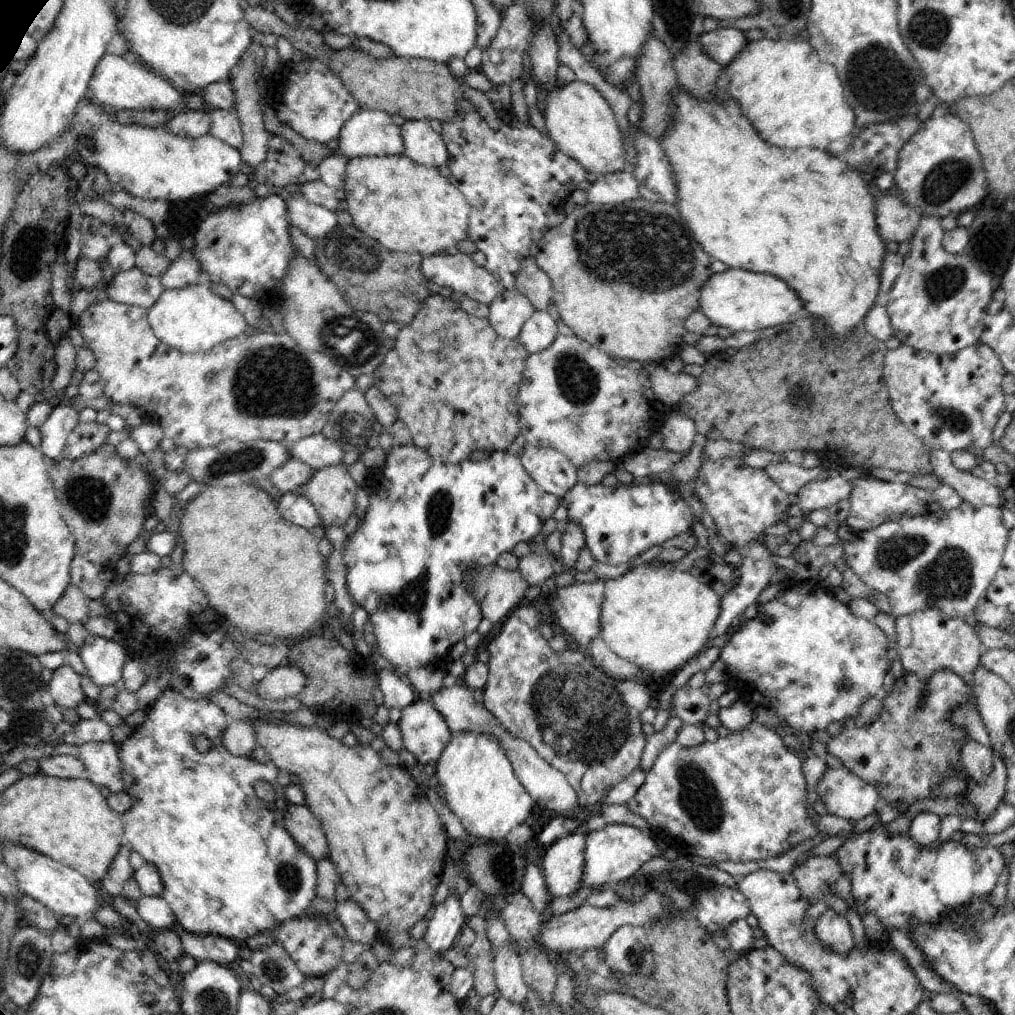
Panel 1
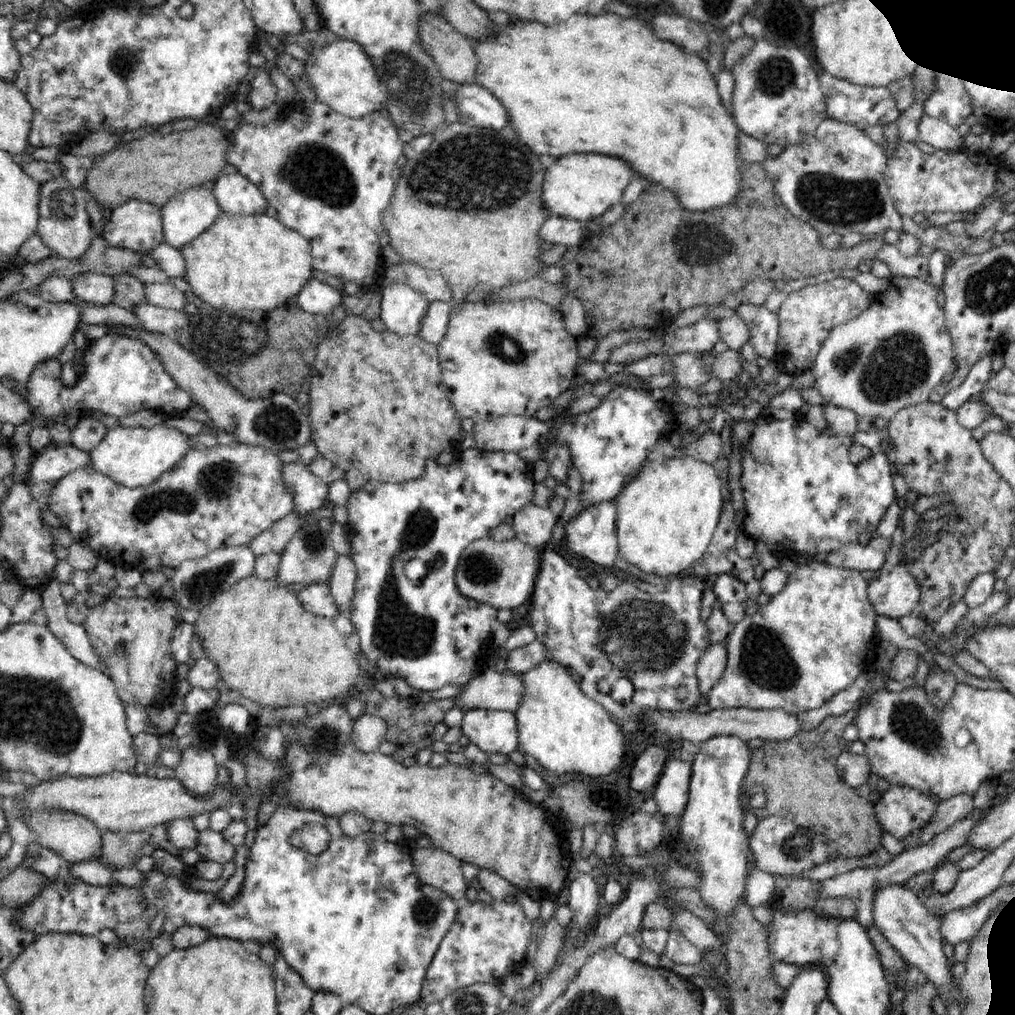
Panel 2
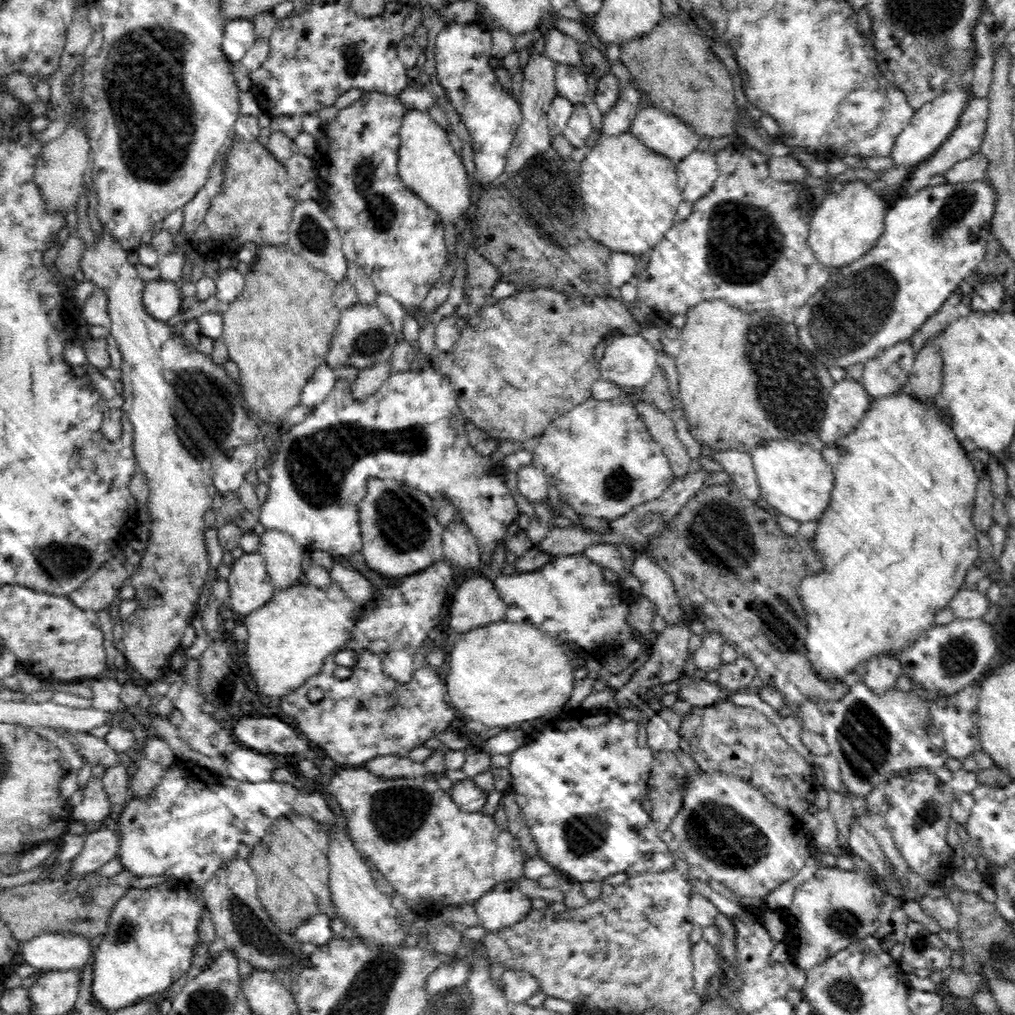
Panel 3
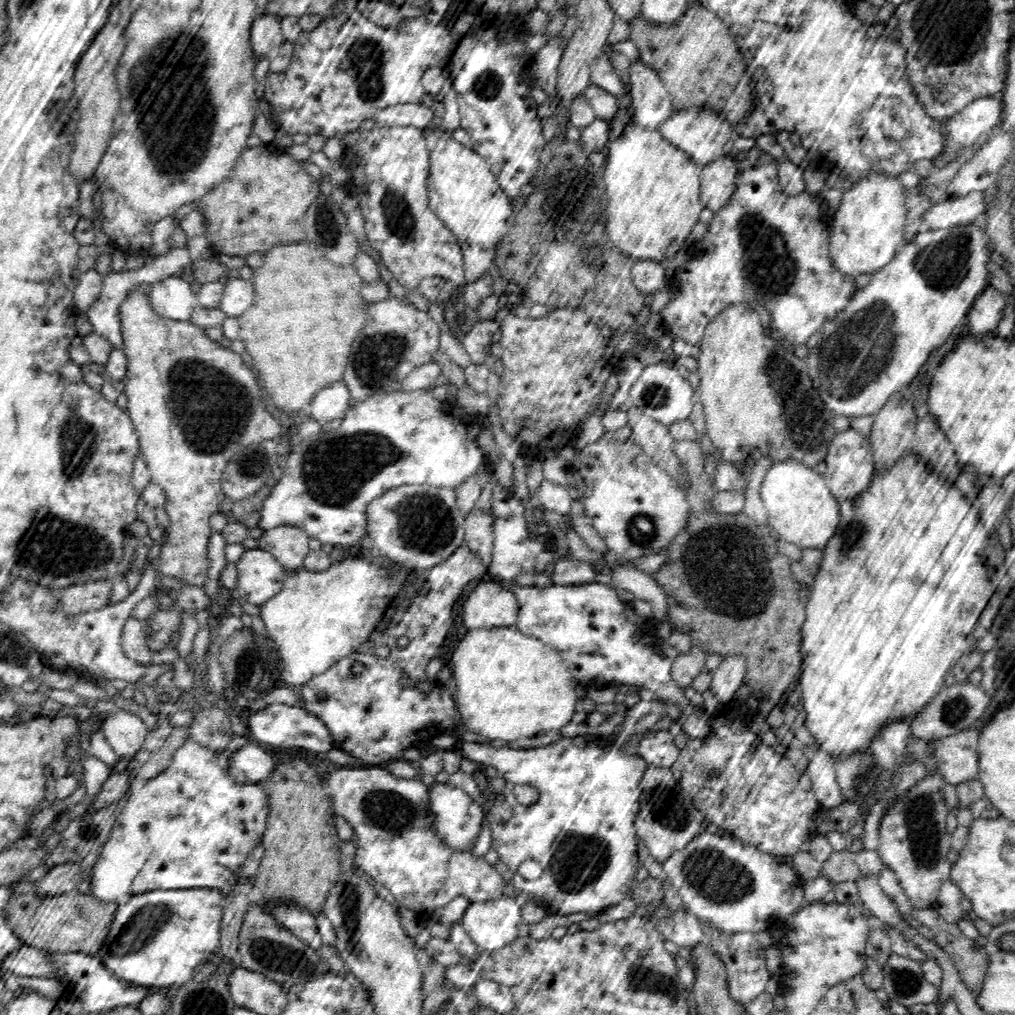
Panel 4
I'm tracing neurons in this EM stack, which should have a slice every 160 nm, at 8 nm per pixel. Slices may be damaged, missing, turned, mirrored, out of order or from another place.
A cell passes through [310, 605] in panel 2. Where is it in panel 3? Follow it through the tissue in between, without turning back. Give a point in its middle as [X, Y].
[317, 390]

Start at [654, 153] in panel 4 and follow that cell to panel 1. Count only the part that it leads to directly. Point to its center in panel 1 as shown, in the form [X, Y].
[403, 205]

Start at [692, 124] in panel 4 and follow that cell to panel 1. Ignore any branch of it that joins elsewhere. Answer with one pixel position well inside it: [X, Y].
[371, 132]

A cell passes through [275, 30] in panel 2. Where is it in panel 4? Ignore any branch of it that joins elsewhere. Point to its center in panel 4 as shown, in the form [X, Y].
[978, 117]

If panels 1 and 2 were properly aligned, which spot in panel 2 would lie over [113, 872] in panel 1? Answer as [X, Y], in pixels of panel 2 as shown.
[289, 1004]

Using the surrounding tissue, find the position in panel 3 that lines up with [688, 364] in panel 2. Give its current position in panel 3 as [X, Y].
[663, 639]

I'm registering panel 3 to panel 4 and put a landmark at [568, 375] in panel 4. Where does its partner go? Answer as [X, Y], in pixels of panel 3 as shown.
[538, 353]

